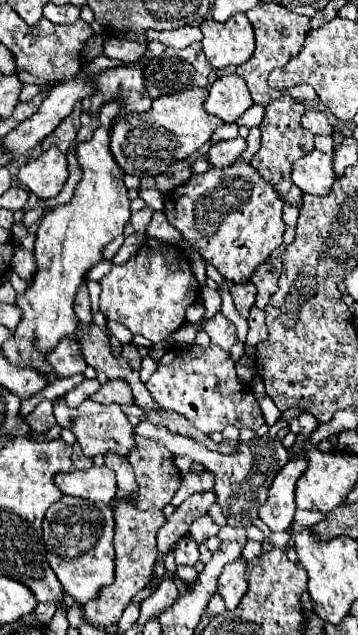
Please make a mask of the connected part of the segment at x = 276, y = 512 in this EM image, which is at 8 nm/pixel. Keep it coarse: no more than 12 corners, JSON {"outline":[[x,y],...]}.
{"outline":[[290,456],[258,510],[272,532],[286,532],[296,512],[294,488],[308,466]]}

